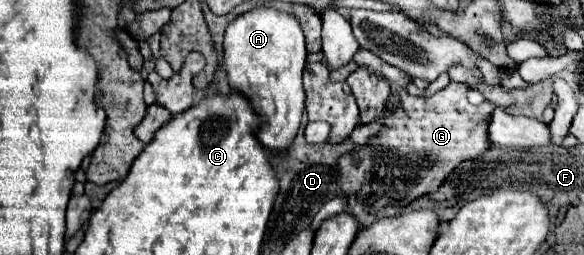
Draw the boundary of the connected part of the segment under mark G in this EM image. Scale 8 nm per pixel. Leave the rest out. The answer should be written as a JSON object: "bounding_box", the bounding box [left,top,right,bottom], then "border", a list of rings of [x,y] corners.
{"bounding_box":[331,48,495,227],"border":[[[359,48],[349,65],[331,71],[331,79],[345,81],[349,71],[358,66],[387,77],[391,95],[399,97],[397,111],[385,119],[379,135],[357,149],[359,159],[349,153],[339,159],[341,193],[349,193],[347,211],[357,219],[359,227],[369,227],[383,217],[395,217],[413,199],[435,191],[461,161],[481,157],[489,147],[487,123],[495,105],[489,101],[477,107],[471,105],[467,101],[469,87],[463,83],[449,83],[429,99],[413,97],[403,89],[409,83],[409,75],[363,48]]]}

